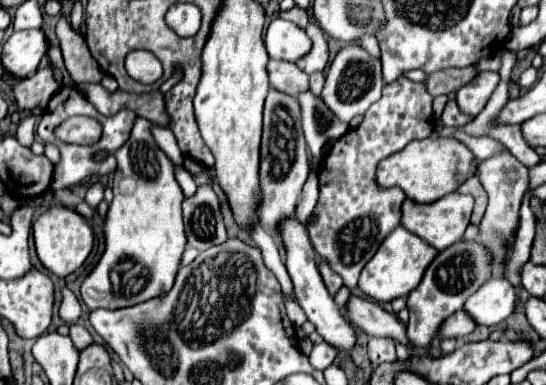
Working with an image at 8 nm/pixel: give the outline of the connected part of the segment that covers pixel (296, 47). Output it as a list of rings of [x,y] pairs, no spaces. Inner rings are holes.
[[[275,19],[267,27],[265,47],[271,59],[295,63],[311,51],[311,39],[307,37],[305,29],[297,27],[295,23]]]

